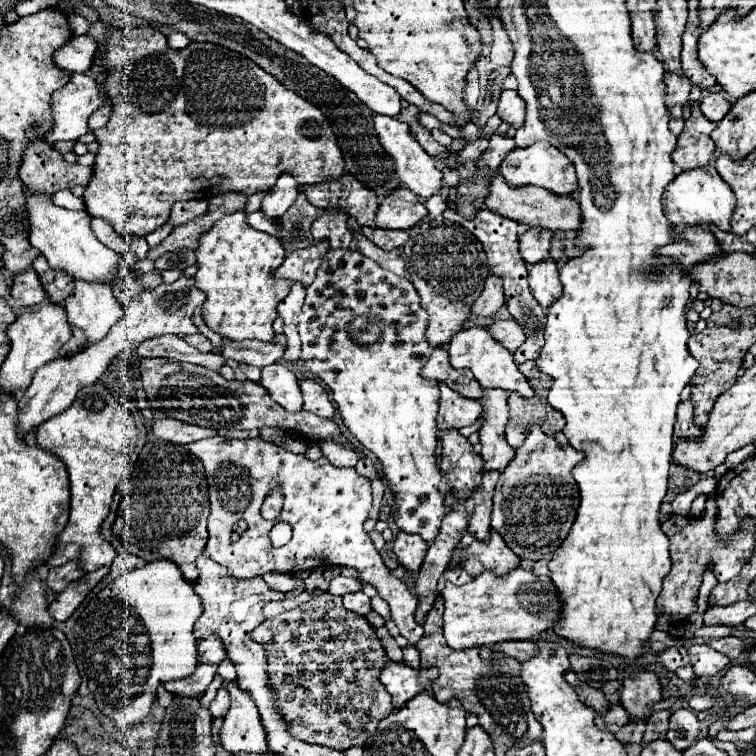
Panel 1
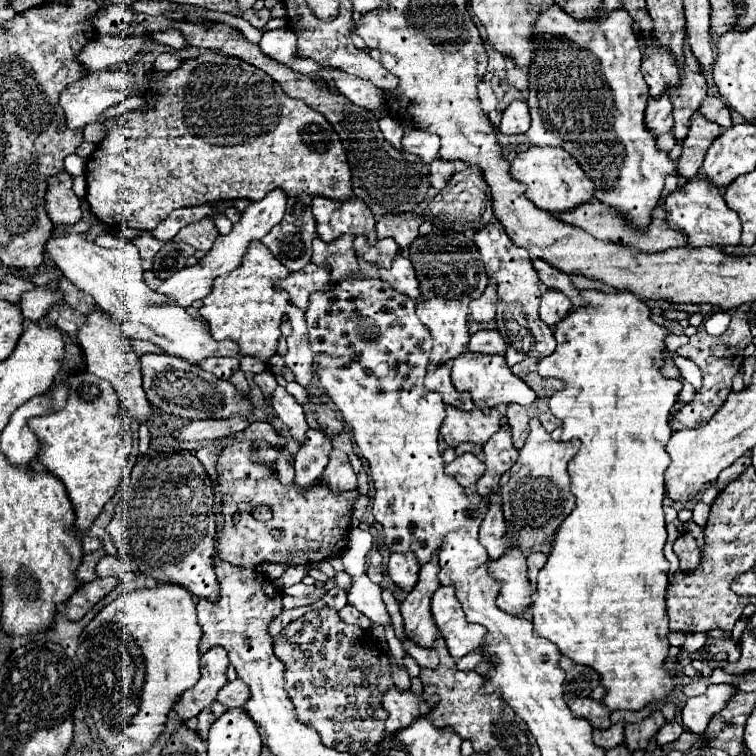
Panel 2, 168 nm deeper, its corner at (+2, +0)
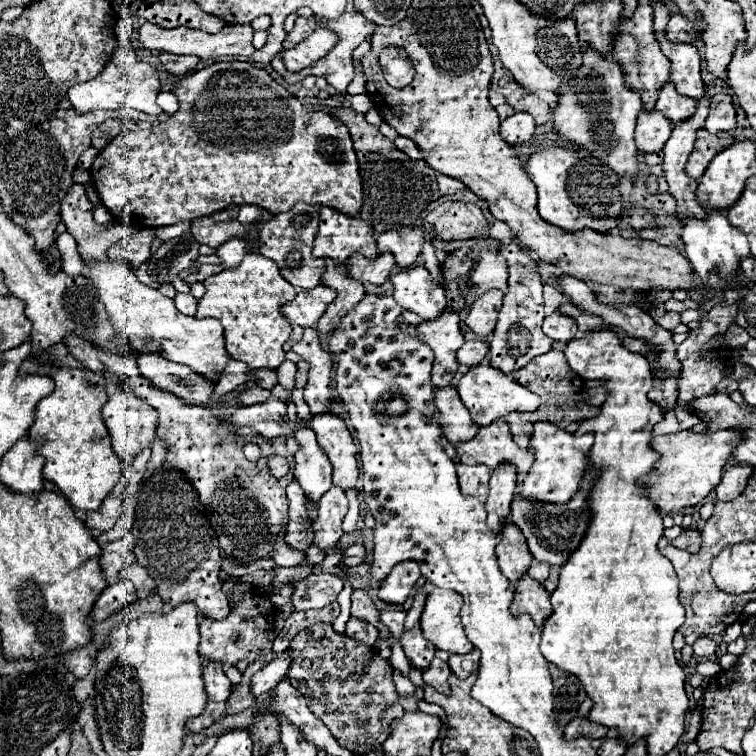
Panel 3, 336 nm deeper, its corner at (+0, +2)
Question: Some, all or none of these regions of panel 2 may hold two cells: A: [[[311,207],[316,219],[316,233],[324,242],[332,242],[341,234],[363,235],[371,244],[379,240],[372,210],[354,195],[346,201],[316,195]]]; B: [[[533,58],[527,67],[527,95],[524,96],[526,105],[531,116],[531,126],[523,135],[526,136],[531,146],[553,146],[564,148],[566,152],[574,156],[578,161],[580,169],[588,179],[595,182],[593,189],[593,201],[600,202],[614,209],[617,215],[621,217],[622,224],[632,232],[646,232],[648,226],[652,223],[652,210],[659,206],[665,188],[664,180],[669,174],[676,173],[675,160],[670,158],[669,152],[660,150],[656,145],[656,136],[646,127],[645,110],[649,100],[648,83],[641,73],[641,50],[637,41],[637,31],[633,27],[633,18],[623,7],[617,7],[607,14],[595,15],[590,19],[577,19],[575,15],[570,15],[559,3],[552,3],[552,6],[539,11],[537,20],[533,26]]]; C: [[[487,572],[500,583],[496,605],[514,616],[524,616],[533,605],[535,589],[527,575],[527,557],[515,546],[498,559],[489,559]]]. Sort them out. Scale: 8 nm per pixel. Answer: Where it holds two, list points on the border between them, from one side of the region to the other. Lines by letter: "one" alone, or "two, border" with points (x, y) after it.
A: one
B: one
C: one

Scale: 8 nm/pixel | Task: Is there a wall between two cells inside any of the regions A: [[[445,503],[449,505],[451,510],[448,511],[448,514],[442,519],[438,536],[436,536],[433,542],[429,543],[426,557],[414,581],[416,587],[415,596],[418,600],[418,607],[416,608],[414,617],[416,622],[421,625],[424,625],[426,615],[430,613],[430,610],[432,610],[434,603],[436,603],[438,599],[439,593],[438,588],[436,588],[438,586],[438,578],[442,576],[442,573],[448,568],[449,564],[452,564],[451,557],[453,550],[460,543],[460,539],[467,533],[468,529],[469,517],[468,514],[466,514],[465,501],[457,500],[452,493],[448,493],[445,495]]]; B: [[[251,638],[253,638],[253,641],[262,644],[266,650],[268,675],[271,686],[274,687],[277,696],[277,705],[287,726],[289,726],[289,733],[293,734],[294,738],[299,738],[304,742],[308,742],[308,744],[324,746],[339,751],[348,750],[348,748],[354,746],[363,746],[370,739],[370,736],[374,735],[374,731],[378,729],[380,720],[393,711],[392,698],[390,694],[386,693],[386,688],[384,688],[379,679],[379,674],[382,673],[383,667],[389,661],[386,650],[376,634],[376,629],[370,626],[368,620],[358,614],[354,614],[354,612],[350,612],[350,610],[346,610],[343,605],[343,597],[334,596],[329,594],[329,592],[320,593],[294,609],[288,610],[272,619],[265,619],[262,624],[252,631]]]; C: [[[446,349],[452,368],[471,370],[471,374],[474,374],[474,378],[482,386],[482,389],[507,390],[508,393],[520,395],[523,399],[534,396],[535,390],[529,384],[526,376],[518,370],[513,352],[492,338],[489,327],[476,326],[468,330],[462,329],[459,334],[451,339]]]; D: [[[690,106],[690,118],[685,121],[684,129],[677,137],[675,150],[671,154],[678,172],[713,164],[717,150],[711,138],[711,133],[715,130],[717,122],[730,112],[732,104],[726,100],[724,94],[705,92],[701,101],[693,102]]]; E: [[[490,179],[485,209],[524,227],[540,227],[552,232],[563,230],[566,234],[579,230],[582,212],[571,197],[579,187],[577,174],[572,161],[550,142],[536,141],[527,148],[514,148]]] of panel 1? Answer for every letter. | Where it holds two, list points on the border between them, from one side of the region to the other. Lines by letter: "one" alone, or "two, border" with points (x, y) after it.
A: one
B: one
C: one
D: two, border (699, 102), (699, 109), (711, 121), (716, 123)
E: two, border (498, 171), (505, 181), (514, 187), (537, 185), (552, 193), (570, 196)

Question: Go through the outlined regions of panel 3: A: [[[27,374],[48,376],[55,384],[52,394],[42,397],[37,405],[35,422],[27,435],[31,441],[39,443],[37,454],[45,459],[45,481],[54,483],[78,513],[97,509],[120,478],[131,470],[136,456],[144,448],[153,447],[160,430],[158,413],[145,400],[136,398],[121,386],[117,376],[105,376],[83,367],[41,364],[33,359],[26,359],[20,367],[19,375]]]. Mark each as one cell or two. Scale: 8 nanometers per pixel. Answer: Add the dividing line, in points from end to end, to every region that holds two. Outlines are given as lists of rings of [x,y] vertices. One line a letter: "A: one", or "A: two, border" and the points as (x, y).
A: two, border (105, 376), (107, 401), (101, 408), (101, 419), (107, 429), (114, 450), (126, 470)

